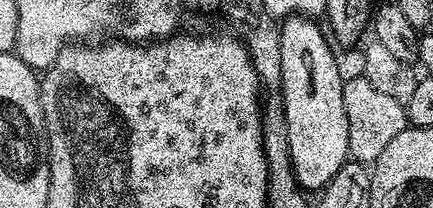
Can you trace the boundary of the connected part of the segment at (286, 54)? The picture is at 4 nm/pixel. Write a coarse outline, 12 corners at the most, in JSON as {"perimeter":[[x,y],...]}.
{"perimeter":[[280,22],[292,167],[323,191],[350,158],[329,35]]}

